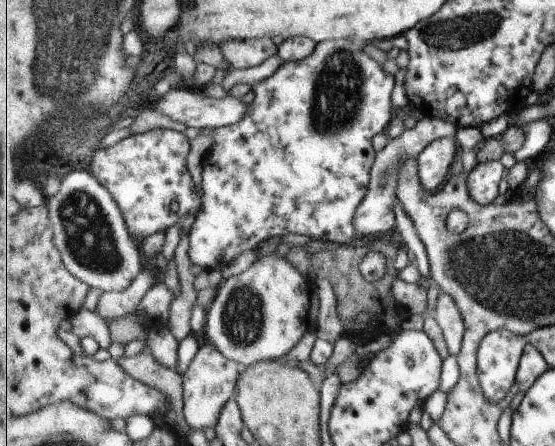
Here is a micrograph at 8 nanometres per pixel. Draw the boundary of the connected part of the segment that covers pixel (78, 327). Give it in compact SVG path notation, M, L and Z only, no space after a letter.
M81 308L79 311L69 317L71 332L74 332L80 339L84 336L94 336L100 344L100 349L109 349L112 340L110 340L110 330L106 320L96 311L90 312Z

